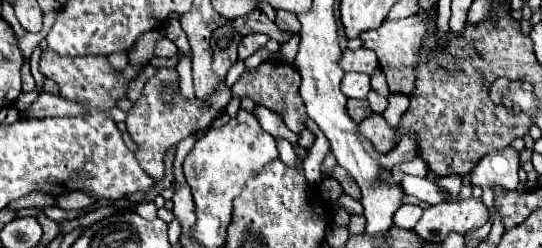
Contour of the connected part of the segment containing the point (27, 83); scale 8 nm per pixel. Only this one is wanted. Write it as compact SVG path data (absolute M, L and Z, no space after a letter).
M29 61L23 63L23 67L21 67L21 77L23 77L23 91L25 91L25 93L31 93L31 91L35 89L35 79L33 79L33 75L31 75L31 71L29 71Z

